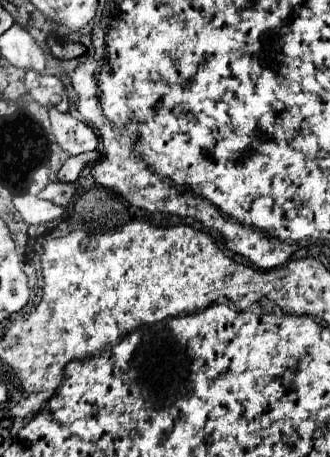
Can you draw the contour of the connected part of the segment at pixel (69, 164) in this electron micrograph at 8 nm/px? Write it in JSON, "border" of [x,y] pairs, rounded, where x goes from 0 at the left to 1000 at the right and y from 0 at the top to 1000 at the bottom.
{"border":[[[282,328],[282,333],[252,333],[252,337],[233,337],[233,341],[209,341],[197,350],[197,359],[185,363],[185,372],[173,376],[173,389],[179,398],[227,398],[239,376],[252,372],[252,363],[264,363],[270,354],[288,354],[300,350],[300,333]]]}

